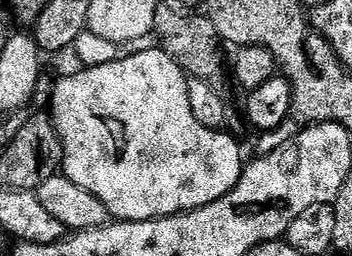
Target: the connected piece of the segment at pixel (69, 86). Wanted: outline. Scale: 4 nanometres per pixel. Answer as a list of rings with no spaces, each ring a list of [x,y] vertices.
[[[160,47],[147,49],[135,53],[133,56],[122,55],[119,60],[107,62],[106,65],[94,68],[82,67],[78,71],[63,77],[61,81],[58,79],[53,86],[51,119],[54,126],[57,127],[57,133],[65,151],[63,175],[71,178],[71,182],[83,186],[83,190],[91,190],[91,194],[95,194],[95,198],[99,198],[99,202],[103,202],[103,206],[107,206],[109,215],[114,221],[143,222],[144,220],[158,220],[164,216],[177,216],[180,212],[190,212],[223,198],[239,182],[243,171],[240,146],[228,136],[228,131],[199,126],[195,114],[191,114],[191,102],[187,99],[187,86],[189,85],[187,74],[173,61],[172,55],[168,51],[162,50]]]

